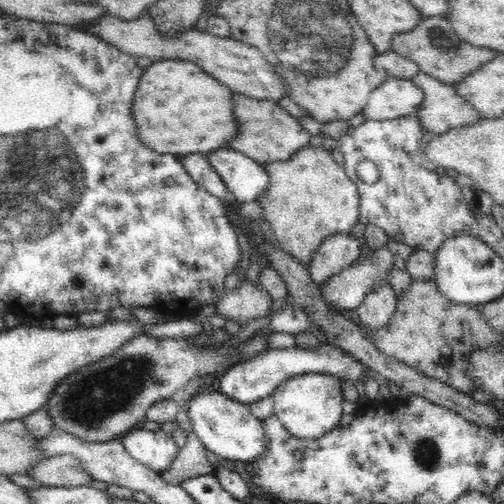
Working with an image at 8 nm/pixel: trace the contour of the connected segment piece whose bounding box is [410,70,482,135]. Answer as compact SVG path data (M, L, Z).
M421 70L410 81L424 93L424 101L415 115L420 127L425 130L438 135L456 127L470 127L481 122L480 112L462 98L454 86L443 84Z

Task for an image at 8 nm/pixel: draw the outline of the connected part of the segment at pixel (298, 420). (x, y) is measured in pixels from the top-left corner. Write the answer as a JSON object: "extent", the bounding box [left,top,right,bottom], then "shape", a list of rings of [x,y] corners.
{"extent":[272,373,342,439],"shape":[[[304,373],[285,380],[272,391],[273,413],[282,426],[295,438],[320,439],[322,435],[338,428],[342,414],[342,380],[320,373]]]}

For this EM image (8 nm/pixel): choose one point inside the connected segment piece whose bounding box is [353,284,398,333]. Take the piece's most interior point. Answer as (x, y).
(375, 312)

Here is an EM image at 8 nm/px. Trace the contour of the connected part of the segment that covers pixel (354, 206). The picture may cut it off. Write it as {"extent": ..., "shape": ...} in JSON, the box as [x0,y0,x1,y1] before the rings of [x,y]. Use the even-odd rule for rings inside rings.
{"extent":[257,146,360,263],"shape":[[[306,146],[290,160],[275,161],[263,167],[269,174],[269,183],[257,198],[262,208],[262,220],[270,223],[272,240],[277,240],[280,247],[301,263],[307,263],[329,236],[350,233],[354,225],[359,222],[360,200],[357,185],[345,173],[344,167],[340,167],[334,161],[330,151],[322,147]]]}

